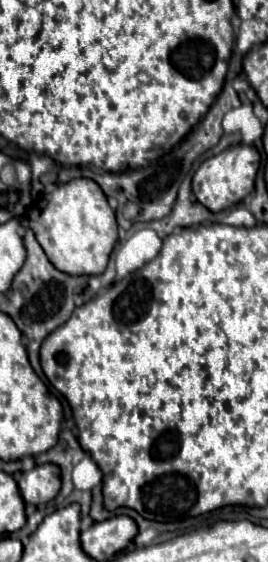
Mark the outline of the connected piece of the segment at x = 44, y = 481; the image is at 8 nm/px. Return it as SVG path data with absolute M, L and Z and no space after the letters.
M38 465L18 477L18 489L26 505L50 503L60 491L60 469L56 465Z

